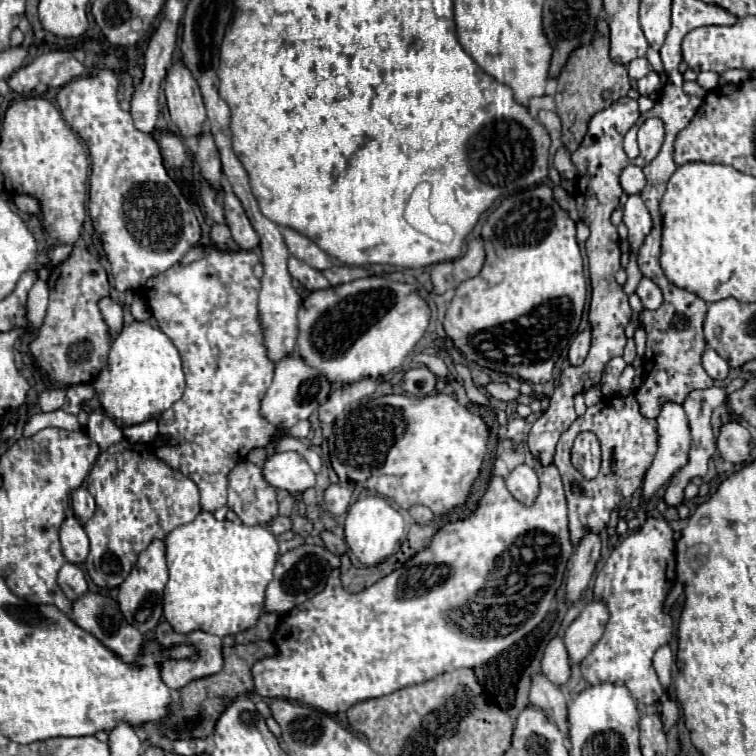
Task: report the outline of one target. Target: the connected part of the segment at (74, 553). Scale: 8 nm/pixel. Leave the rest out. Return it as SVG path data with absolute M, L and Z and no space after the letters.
M75 516L65 518L65 522L61 524L59 536L61 536L63 556L73 564L85 562L85 558L89 554L89 538Z

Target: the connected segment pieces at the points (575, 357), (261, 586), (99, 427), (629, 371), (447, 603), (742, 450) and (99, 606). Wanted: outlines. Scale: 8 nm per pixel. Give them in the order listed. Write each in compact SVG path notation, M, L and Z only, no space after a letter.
M587 328L587 330L583 330L581 334L577 334L577 338L573 340L573 344L571 344L571 348L569 348L569 362L571 362L573 366L581 364L581 362L585 360L585 356L587 356L589 348L591 348L591 330Z
M199 512L193 522L177 526L163 542L169 568L169 582L165 584L163 594L163 616L175 632L189 634L193 630L203 630L223 638L243 632L257 622L263 612L265 588L273 580L273 568L279 554L277 540L265 526L245 526L229 520L219 522L211 512Z
M99 412L89 416L87 434L93 442L99 444L101 450L107 450L107 446L113 446L115 442L123 440L121 428L107 414L99 414Z
M627 366L625 368L625 372L621 374L621 378L619 378L619 394L623 394L623 396L627 396L627 394L631 394L635 388L633 388L633 378L635 378L635 368L633 366Z
M551 464L547 468L543 466L535 466L539 482L541 482L541 492L539 498L535 500L535 504L531 508L519 504L509 490L505 488L501 478L493 478L487 492L483 494L479 508L465 520L459 522L451 522L445 524L435 536L429 548L425 548L423 552L415 554L409 562L405 562L401 568L397 568L395 572L391 572L389 576L381 578L379 582L375 582L371 588L365 588L357 594L349 594L347 590L343 590L341 582L339 582L339 570L335 568L329 574L329 580L323 588L323 592L319 592L317 596L313 596L311 600L295 606L287 616L281 618L277 630L273 632L273 644L277 646L277 654L259 660L253 666L253 680L255 680L255 692L263 698L271 696L271 698L287 698L287 700L297 700L303 704L309 704L313 708L321 708L327 714L337 714L337 712L345 712L351 706L355 706L357 702L369 700L369 698L379 698L385 694L391 694L395 690L401 690L405 686L413 686L413 684L421 684L427 682L443 672L451 672L457 668L477 668L481 664L487 664L491 658L499 656L503 650L507 650L507 646L513 646L515 642L519 642L519 638L527 636L547 614L557 588L561 586L563 580L563 572L567 566L569 556L573 554L573 546L569 542L569 528L568 528L568 509L565 492L563 492L563 484L561 484L561 476L557 472L557 468Z
M731 420L721 426L717 436L717 450L721 452L723 460L741 464L751 454L751 434L745 426Z
M87 592L79 600L73 602L71 620L79 628L83 628L89 634L93 634L99 642L103 642L103 646L107 646L117 658L121 658L127 664L133 664L143 654L143 634L139 630L135 630L135 626L131 626L131 624L119 622L119 620L123 620L123 616L121 616L121 612L119 612L119 608L115 604L117 602L107 598L107 596L101 596L101 594L95 594L95 592Z

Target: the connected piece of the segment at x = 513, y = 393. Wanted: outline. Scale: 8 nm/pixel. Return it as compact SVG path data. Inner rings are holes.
M489 382L489 384L485 386L485 390L487 390L493 398L499 398L499 400L505 400L505 402L509 402L509 400L513 400L513 398L519 396L519 392L517 392L517 390L511 390L505 382Z

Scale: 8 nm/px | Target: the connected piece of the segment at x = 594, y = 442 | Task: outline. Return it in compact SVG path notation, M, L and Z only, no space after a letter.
M581 432L575 438L571 464L585 478L595 478L597 476L599 464L601 464L601 450L599 450L599 440L597 440L597 436L593 432Z

